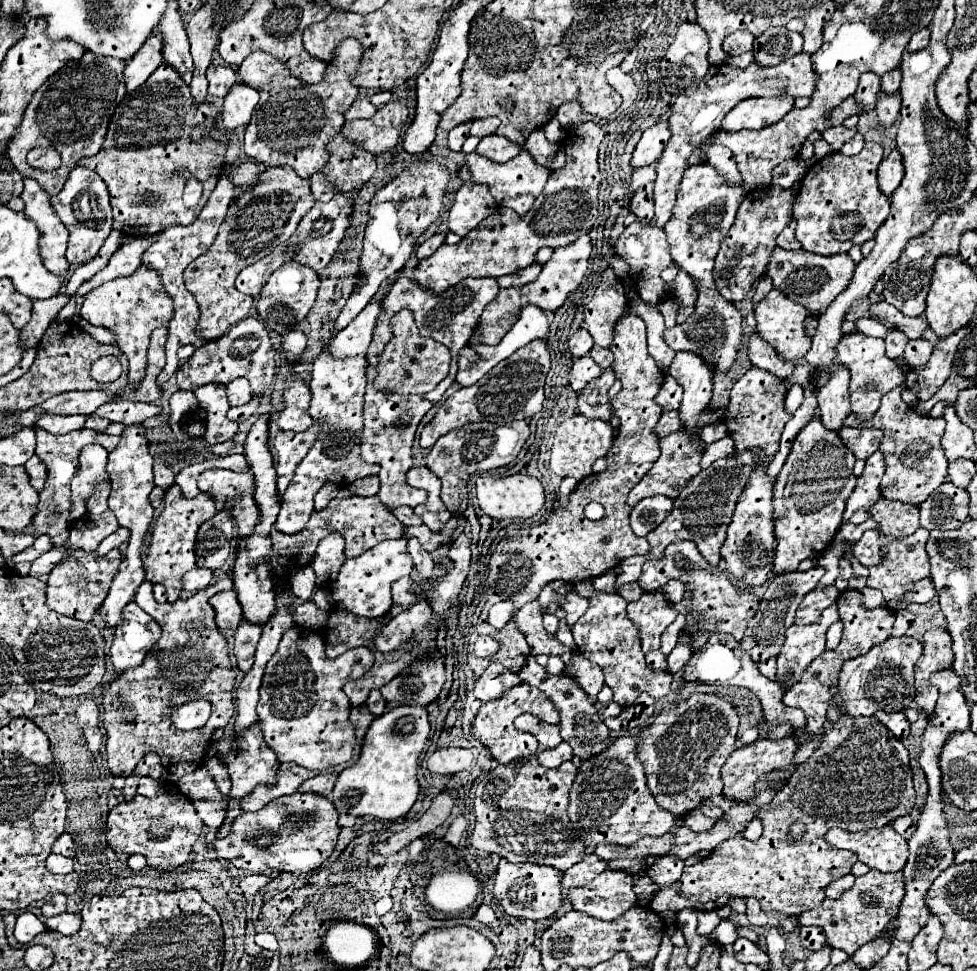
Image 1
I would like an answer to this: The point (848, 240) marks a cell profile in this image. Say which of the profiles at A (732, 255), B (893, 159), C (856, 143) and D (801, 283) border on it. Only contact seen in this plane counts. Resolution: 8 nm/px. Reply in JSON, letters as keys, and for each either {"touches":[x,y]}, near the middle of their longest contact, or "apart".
{"A":{"touches":[792,205]},"B":{"touches":[877,181]},"C":{"touches":[851,155]},"D":{"touches":[822,255]}}

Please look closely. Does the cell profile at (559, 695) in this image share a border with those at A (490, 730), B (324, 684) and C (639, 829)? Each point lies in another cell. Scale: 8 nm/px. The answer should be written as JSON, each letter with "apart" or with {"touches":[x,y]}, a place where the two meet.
{"A":{"touches":[547,696]},"B":"apart","C":{"touches":[600,752]}}

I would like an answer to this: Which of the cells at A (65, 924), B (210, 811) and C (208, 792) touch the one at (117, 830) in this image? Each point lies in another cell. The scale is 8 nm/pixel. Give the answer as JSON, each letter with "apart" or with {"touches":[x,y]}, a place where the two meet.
{"A":"apart","B":{"touches":[198,813]},"C":{"touches":[182,793]}}

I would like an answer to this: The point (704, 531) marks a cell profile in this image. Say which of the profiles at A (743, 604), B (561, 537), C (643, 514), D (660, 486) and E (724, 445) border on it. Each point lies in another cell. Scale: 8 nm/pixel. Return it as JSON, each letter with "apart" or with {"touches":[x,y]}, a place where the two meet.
{"A":{"touches":[672,543]},"B":{"touches":[639,554]},"C":{"touches":[663,521]},"D":{"touches":[687,484]},"E":{"touches":[716,460]}}

